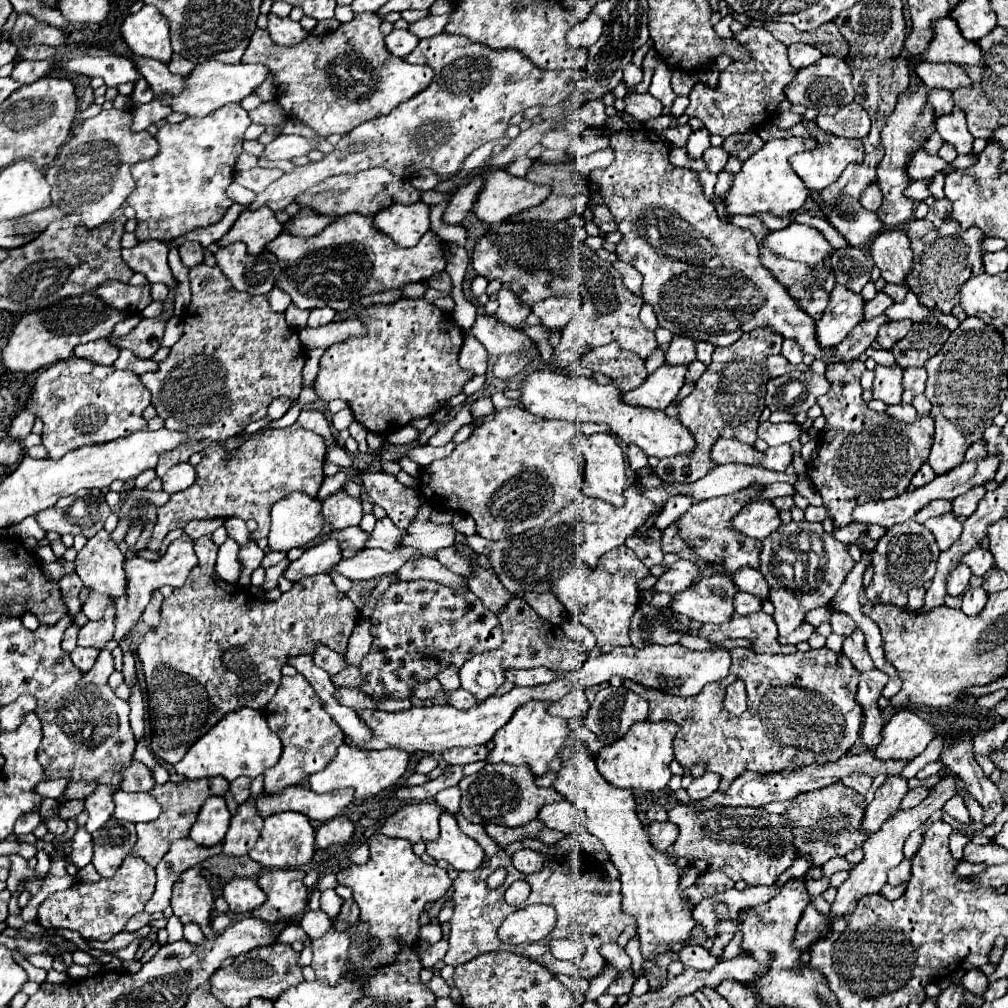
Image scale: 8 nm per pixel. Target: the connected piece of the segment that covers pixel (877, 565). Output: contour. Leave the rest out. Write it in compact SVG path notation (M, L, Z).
M914 519L890 527L888 533L878 541L876 549L872 551L874 579L872 579L872 585L866 589L866 597L872 603L886 603L886 605L892 603L892 605L904 607L906 593L912 587L922 587L926 581L934 577L938 555L940 555L940 549L934 541L934 535L930 533L930 529L916 523Z

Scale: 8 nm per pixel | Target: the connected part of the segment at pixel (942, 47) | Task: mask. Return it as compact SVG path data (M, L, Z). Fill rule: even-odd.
M942 17L942 21L934 21L934 37L926 49L926 53L922 53L922 57L918 57L918 61L928 61L928 63L956 63L956 65L978 65L978 59L982 57L978 45L974 41L966 41L956 25L956 21L952 17Z

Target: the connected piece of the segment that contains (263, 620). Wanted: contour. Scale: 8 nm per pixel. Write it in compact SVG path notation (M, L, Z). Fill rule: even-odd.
M210 537L194 541L194 549L200 565L192 569L184 587L174 589L174 593L164 599L160 627L148 631L138 647L148 689L148 713L152 725L150 747L158 759L170 765L176 765L194 741L208 733L226 713L244 707L266 707L280 685L280 669L290 655L310 655L318 641L336 649L340 655L346 655L350 633L358 621L358 609L336 589L328 573L306 577L300 583L294 583L288 593L282 593L278 601L266 601L252 597L244 587L226 583L216 575L214 563L218 547Z

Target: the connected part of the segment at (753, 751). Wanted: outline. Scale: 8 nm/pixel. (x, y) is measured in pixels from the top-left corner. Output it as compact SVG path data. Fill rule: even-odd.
M736 647L732 649L732 667L726 679L710 683L702 689L698 697L672 697L660 693L656 689L648 689L630 679L624 679L624 687L646 697L650 705L650 721L674 721L680 725L680 731L674 737L674 757L682 767L692 767L698 761L706 761L706 769L714 771L722 777L720 791L726 791L730 781L734 781L744 771L756 773L772 773L784 771L788 767L802 767L812 763L838 761L848 749L858 741L860 725L862 725L862 705L856 701L856 685L860 673L854 665L844 657L844 653L834 653L826 647L810 649L808 653L792 653L792 655L758 655L750 649ZM742 679L748 691L748 709L736 717L730 715L722 701L726 695L724 683L734 683Z

